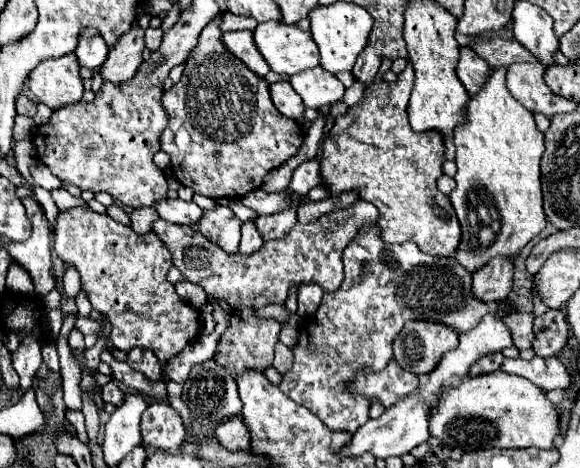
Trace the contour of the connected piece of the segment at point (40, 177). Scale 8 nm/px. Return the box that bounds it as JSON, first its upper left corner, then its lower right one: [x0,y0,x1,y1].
[30,161,62,191]

